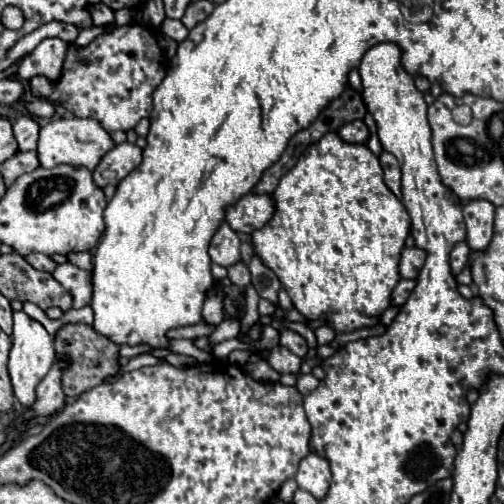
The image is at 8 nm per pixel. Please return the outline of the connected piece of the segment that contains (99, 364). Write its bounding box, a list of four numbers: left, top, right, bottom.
[54,324,118,396]

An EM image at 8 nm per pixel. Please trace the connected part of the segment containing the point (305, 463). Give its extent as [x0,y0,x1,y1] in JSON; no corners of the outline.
[296,452,330,498]

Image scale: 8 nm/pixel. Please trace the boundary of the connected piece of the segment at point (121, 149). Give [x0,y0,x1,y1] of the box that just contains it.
[94,142,142,188]

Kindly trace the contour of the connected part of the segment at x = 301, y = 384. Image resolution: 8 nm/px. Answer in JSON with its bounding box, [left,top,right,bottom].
[296,374,318,396]

